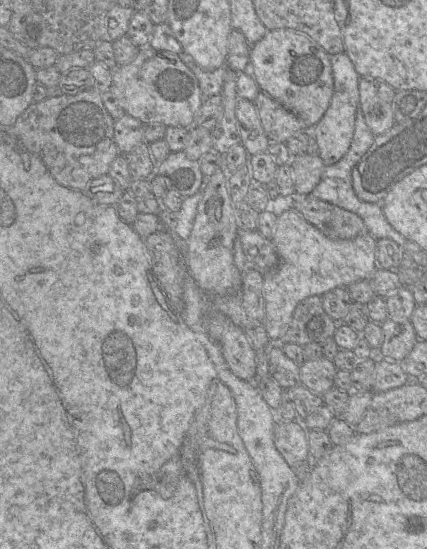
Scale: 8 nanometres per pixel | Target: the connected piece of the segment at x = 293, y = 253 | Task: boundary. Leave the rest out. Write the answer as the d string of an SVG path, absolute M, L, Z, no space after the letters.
M289 209L278 216L271 241L277 252L278 266L263 275L263 297L264 327L273 345L284 345L280 344L280 339L291 322L296 306L302 300L369 280L377 270L377 239L373 236L365 234L350 240L330 239L295 209Z

